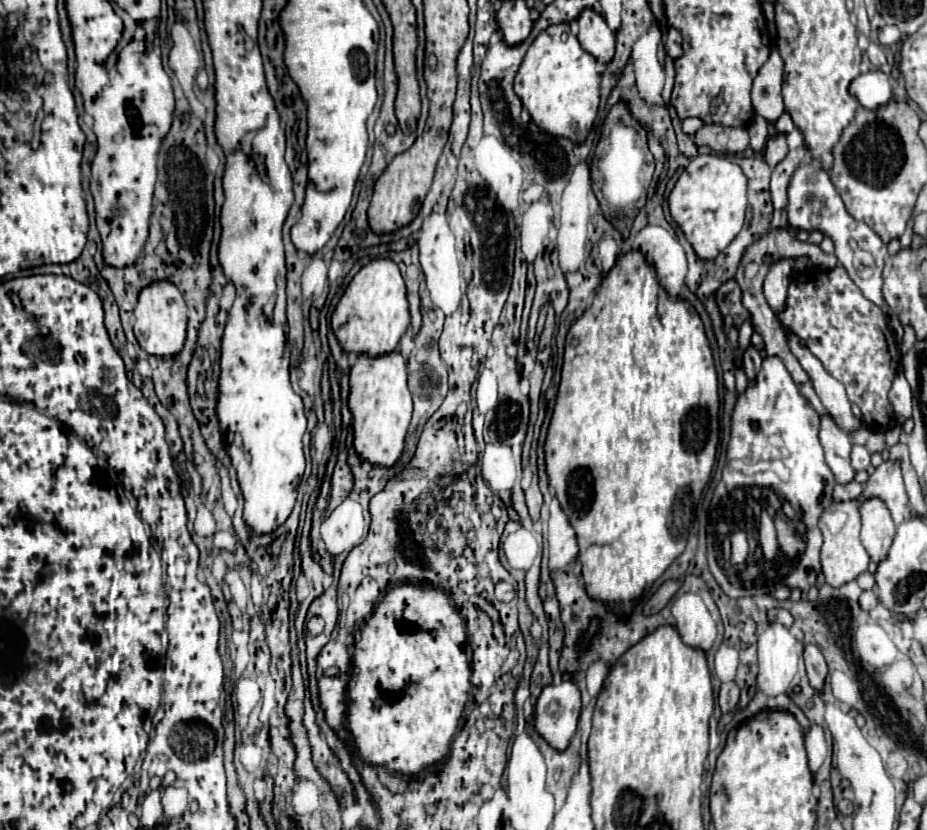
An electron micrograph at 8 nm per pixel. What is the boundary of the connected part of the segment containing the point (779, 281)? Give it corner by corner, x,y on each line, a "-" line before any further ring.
781,259
777,263
773,263
767,279
765,279
765,299
769,301
769,307
773,309
773,313
781,313
781,309
785,309
785,293
791,281
791,271
793,271
793,263
789,259

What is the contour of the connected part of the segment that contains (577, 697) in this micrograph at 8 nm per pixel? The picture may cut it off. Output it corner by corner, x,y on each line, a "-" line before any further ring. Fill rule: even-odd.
563,673
563,679
559,685
547,685
541,691
535,703
535,729
549,741
549,745
553,745
555,749
565,749
577,729
579,711
581,711
581,691
573,683
573,673
-
551,703
557,703
557,709
553,713
549,713

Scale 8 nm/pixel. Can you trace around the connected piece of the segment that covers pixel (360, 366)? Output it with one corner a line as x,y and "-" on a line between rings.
391,351
379,357
363,353
351,367
349,409
353,413
355,449
365,461
373,465
395,465
403,453
403,441
413,413
407,373
407,359
399,351

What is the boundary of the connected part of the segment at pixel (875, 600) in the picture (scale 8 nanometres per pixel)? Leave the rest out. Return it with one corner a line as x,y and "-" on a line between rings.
869,589
869,591
863,591
863,595
859,597
859,603
861,603
861,609
871,611
871,609
875,609
879,605
879,597
877,597
877,593
873,589

